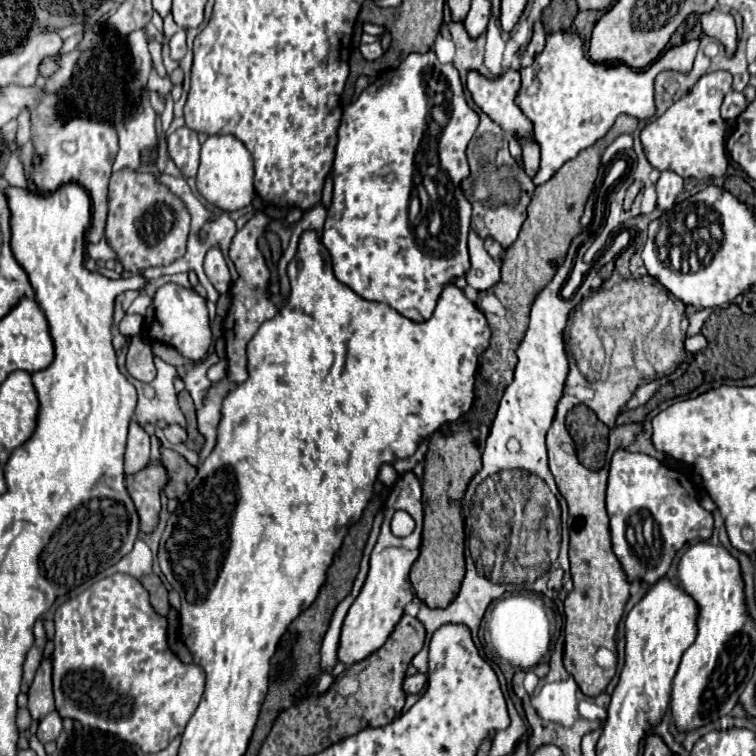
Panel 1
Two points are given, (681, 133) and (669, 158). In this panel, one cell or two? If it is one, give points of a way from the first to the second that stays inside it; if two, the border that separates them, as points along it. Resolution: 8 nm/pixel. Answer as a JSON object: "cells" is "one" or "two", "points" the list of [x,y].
{"cells":"one","points":[[672,138]]}

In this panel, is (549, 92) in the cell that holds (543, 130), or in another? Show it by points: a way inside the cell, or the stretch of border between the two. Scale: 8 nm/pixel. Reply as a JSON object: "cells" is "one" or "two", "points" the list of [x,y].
{"cells":"one","points":[[548,112]]}

